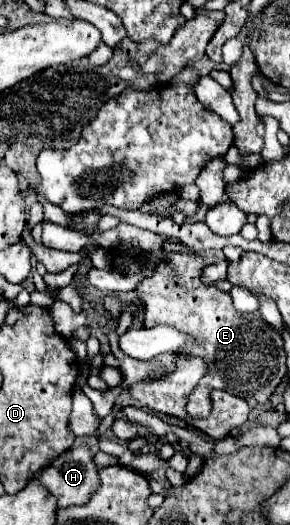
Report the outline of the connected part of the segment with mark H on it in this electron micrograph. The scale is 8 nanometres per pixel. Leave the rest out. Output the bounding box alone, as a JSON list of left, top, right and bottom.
[39,446,99,508]

